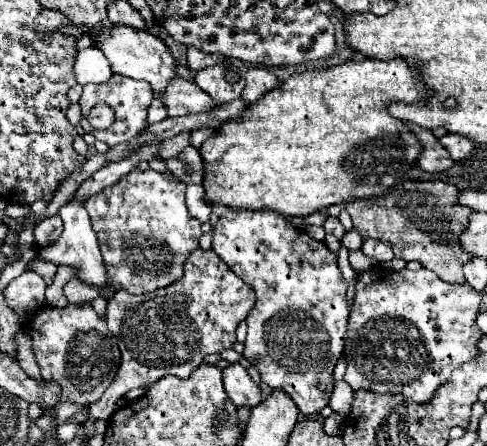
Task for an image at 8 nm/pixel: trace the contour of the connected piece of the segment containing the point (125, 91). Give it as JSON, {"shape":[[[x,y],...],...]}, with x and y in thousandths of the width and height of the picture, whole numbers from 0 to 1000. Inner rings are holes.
{"shape":[[[232,166],[216,188],[170,193],[170,215],[162,224],[162,238],[166,238],[166,251],[170,251],[166,283],[179,296],[187,296],[199,314],[207,314],[224,327],[236,327],[244,318],[261,318],[261,314],[269,314],[273,305],[281,305],[285,296],[294,296],[302,287],[302,242],[310,238],[310,224],[314,224],[314,197],[306,193],[306,184],[285,184],[285,179],[273,179],[273,175]],[[199,229],[216,229],[236,247],[236,274],[220,291],[187,291],[183,287],[179,256],[183,256],[183,242],[191,242]]]}

